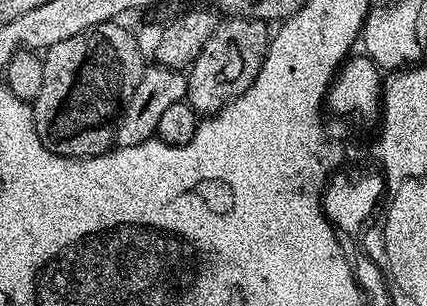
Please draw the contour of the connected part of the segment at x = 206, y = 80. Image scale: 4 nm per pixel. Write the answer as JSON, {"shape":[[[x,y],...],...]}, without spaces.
{"shape":[[[224,18],[217,29],[213,29],[213,37],[205,41],[205,49],[201,49],[201,53],[186,72],[186,102],[200,116],[210,117],[240,99],[249,89],[249,85],[253,85],[265,61],[268,42],[269,27],[261,20]]]}

